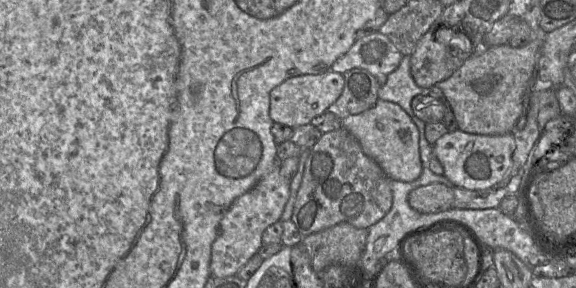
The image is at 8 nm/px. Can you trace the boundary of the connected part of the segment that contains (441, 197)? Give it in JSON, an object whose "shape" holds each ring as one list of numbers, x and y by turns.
{"shape":[[441,183,417,187,408,194,408,203,420,213,439,213,453,207,454,194]]}

